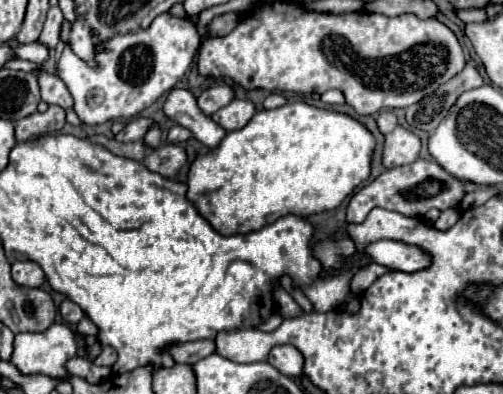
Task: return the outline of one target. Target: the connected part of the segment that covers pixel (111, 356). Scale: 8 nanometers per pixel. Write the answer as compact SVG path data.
M103 347L99 357L93 361L95 365L105 365L105 367L111 367L113 363L117 361L117 351L113 351L113 347Z

